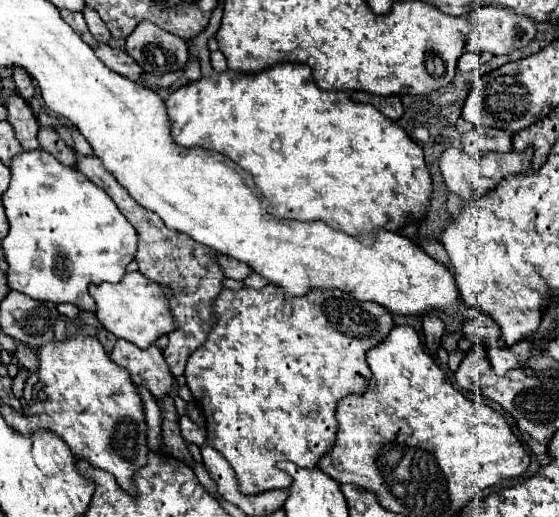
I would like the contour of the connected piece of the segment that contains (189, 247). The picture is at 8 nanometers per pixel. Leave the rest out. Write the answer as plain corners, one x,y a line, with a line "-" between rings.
75,153
75,155
77,155
77,163
75,163
77,171
81,171
91,183
101,187
115,201
117,209
127,217
127,221
135,227
135,231
139,235
139,247
137,247
137,255
135,255
139,273
143,273
147,279
173,289
169,309
173,313
177,329
169,333
169,345
165,347
163,355
165,355
165,361
167,361
171,373
183,375
189,355
205,341
211,325
215,323
215,315
211,311
211,301
219,295
219,291
223,287
223,279
225,279
225,275
221,273
221,269
215,261
217,253
211,251
209,247
203,247
201,243
195,243
195,239
191,239
189,235
167,229
165,223
155,213
141,207
115,181
115,177
103,167
103,163
99,159
95,159
93,155
79,155
79,153

